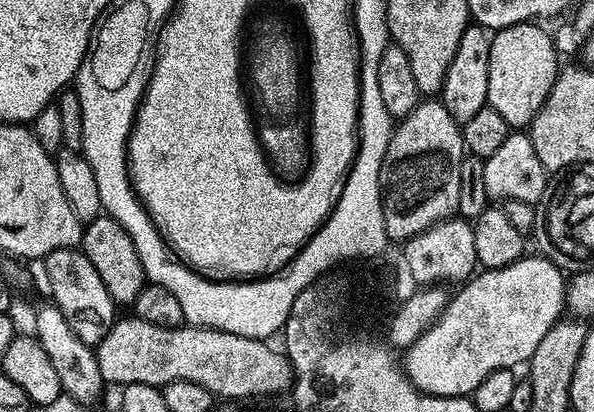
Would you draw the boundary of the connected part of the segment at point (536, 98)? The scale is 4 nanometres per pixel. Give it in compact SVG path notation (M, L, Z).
M536 22L495 29L490 46L490 86L487 107L498 110L510 126L531 125L546 100L558 71L553 33Z

